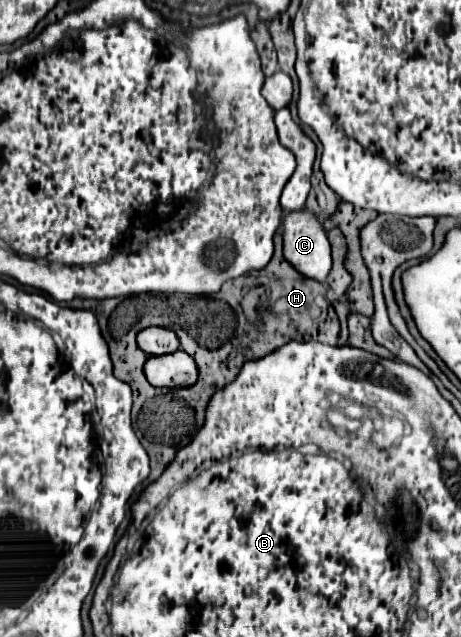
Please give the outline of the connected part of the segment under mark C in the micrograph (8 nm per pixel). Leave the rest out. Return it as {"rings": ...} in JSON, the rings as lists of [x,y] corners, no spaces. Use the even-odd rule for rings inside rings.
{"rings":[[[308,210],[288,212],[282,222],[284,258],[308,278],[324,282],[332,268],[330,244],[316,214]]]}

